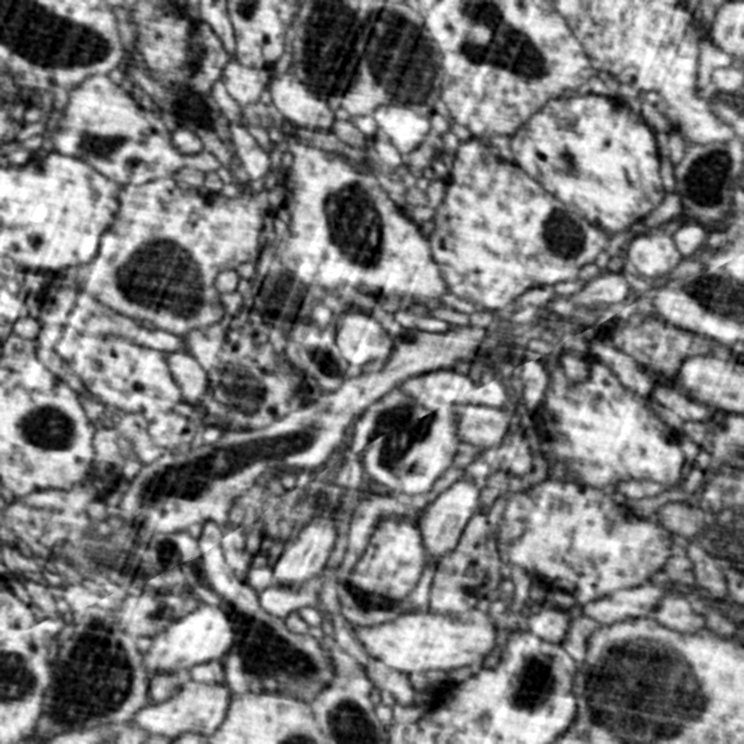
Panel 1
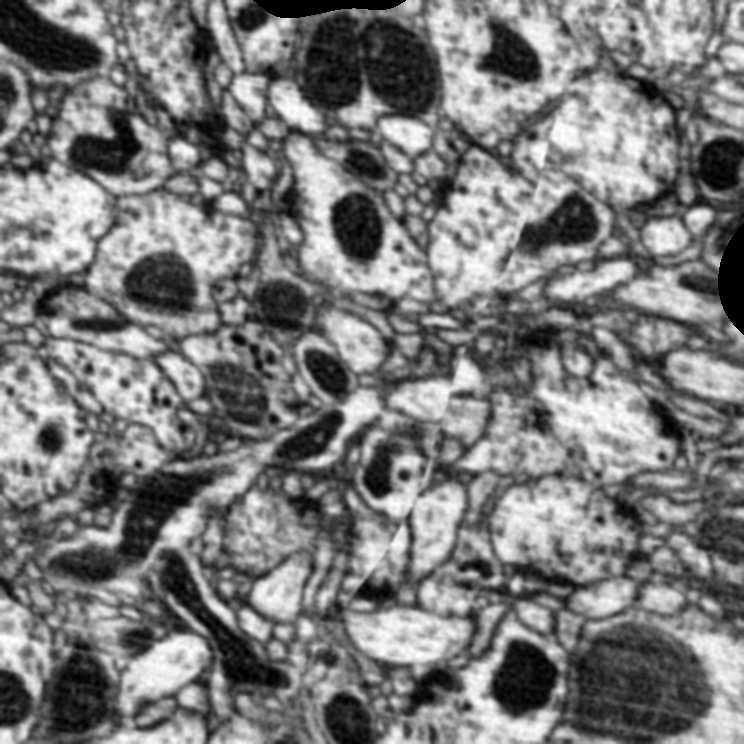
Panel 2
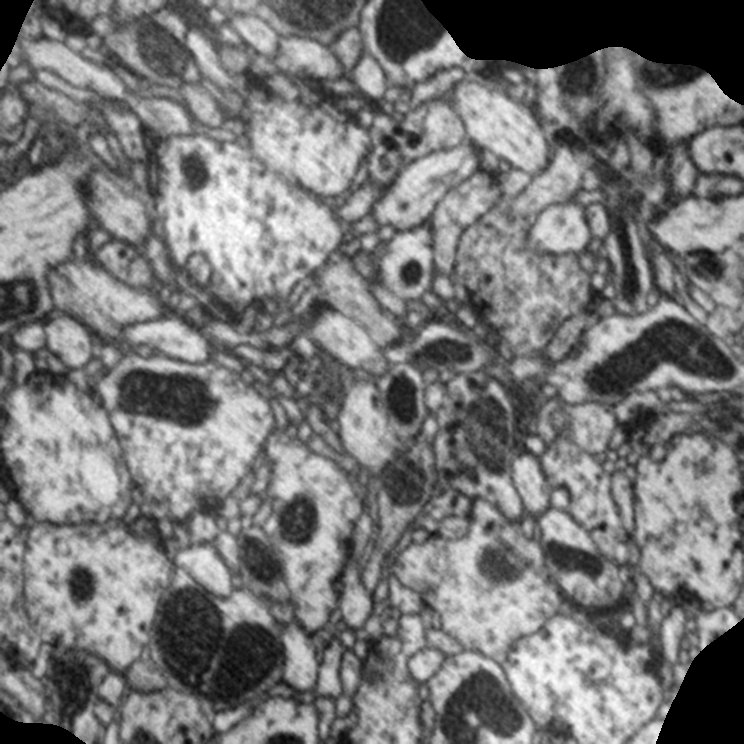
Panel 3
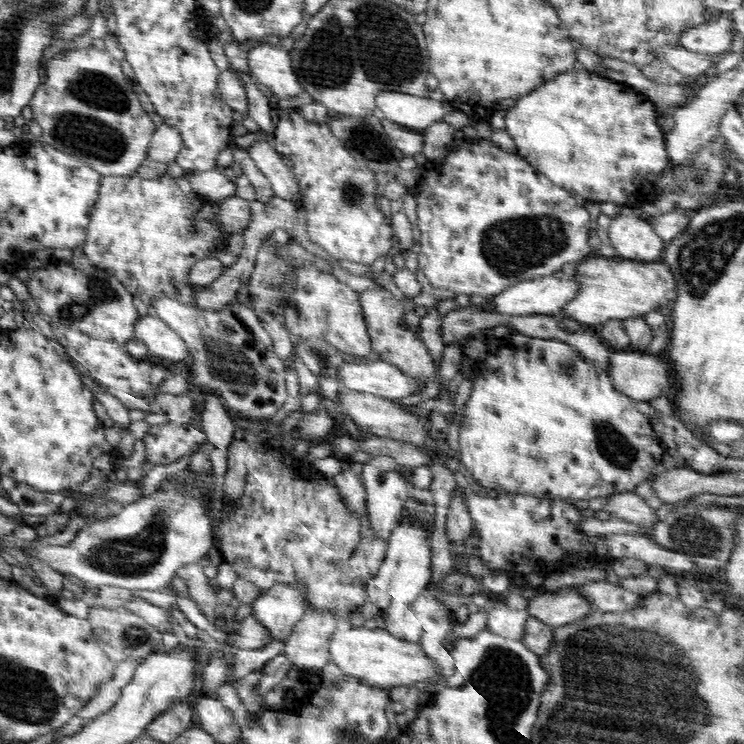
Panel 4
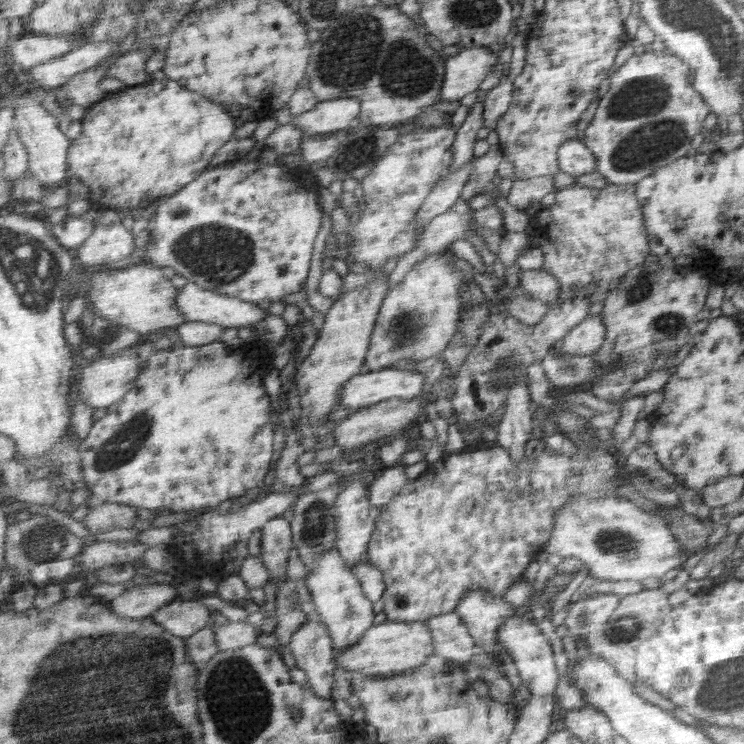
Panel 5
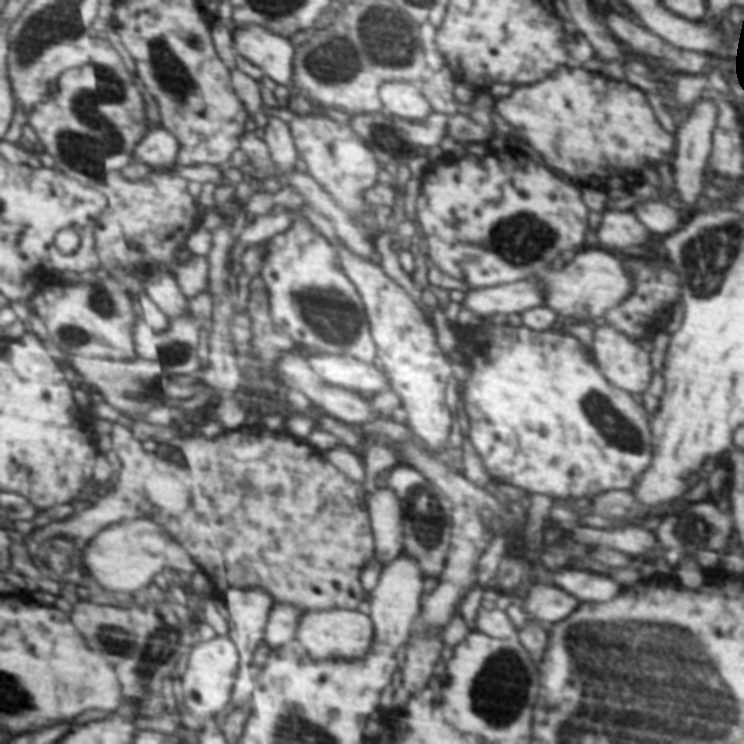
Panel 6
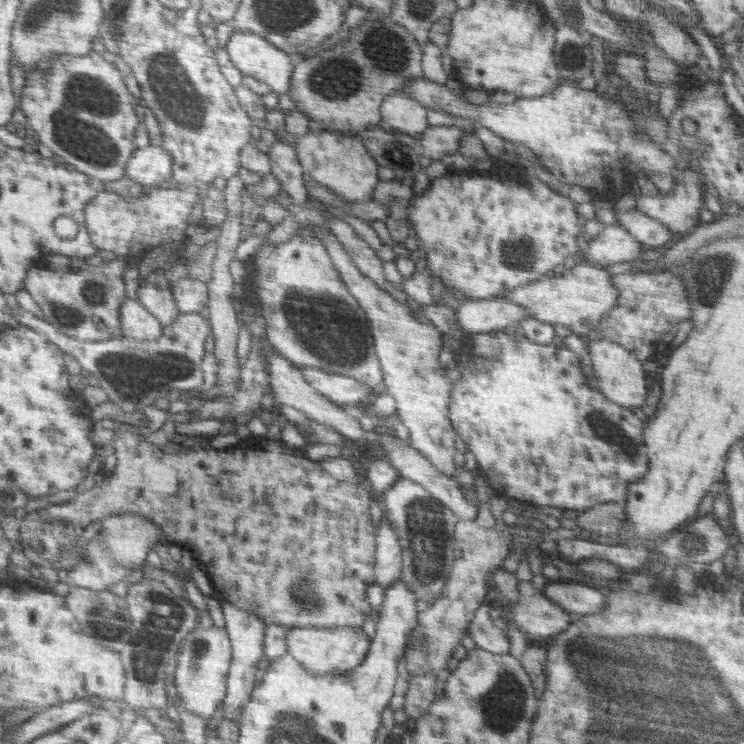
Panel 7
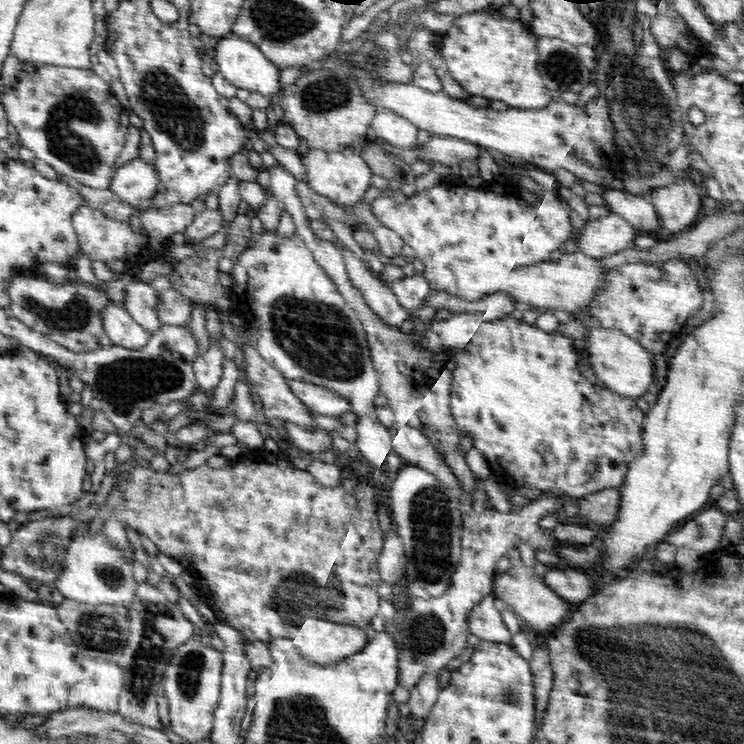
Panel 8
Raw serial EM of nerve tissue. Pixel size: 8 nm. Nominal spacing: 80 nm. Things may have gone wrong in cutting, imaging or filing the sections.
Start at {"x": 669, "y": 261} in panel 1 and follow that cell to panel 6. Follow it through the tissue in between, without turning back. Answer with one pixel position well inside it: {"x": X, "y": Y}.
{"x": 619, "y": 228}

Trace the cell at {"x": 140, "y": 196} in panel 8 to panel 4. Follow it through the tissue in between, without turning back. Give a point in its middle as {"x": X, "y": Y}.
{"x": 166, "y": 144}

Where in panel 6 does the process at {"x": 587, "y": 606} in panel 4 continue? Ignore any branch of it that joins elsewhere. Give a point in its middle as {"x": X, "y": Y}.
{"x": 543, "y": 602}

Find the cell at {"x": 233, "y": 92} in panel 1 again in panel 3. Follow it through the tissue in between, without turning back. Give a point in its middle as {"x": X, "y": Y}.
{"x": 329, "y": 683}

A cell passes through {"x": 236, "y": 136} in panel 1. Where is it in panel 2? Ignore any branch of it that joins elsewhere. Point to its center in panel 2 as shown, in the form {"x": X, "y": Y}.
{"x": 260, "y": 167}

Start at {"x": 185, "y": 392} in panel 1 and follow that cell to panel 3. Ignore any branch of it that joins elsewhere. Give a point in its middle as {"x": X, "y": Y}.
{"x": 527, "y": 474}

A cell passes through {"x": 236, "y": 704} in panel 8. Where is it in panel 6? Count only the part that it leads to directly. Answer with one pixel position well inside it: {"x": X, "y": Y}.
{"x": 249, "y": 610}

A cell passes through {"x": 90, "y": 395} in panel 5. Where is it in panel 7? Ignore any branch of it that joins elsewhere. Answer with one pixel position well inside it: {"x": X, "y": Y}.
{"x": 618, "y": 375}

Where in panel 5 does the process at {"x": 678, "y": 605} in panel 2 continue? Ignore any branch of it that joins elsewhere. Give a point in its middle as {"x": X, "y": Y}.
{"x": 137, "y": 603}

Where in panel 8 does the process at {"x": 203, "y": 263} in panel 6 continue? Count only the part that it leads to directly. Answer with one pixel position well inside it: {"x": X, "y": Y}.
{"x": 174, "y": 310}

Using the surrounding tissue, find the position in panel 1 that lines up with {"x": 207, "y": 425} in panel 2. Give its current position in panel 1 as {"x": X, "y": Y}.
{"x": 203, "y": 417}

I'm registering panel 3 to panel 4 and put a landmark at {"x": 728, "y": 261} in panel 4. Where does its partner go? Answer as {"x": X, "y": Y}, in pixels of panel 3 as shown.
{"x": 3, "y": 280}

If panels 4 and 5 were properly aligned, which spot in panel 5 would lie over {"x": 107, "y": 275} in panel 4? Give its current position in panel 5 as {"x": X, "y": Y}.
{"x": 626, "y": 283}

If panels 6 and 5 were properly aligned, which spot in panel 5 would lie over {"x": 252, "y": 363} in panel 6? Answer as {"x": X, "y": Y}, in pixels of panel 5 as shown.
{"x": 488, "y": 377}

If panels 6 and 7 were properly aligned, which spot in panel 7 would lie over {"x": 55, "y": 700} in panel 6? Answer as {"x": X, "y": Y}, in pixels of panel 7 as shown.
{"x": 52, "y": 686}

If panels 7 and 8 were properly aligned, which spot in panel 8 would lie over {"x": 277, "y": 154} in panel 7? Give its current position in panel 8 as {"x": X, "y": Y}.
{"x": 271, "y": 166}

